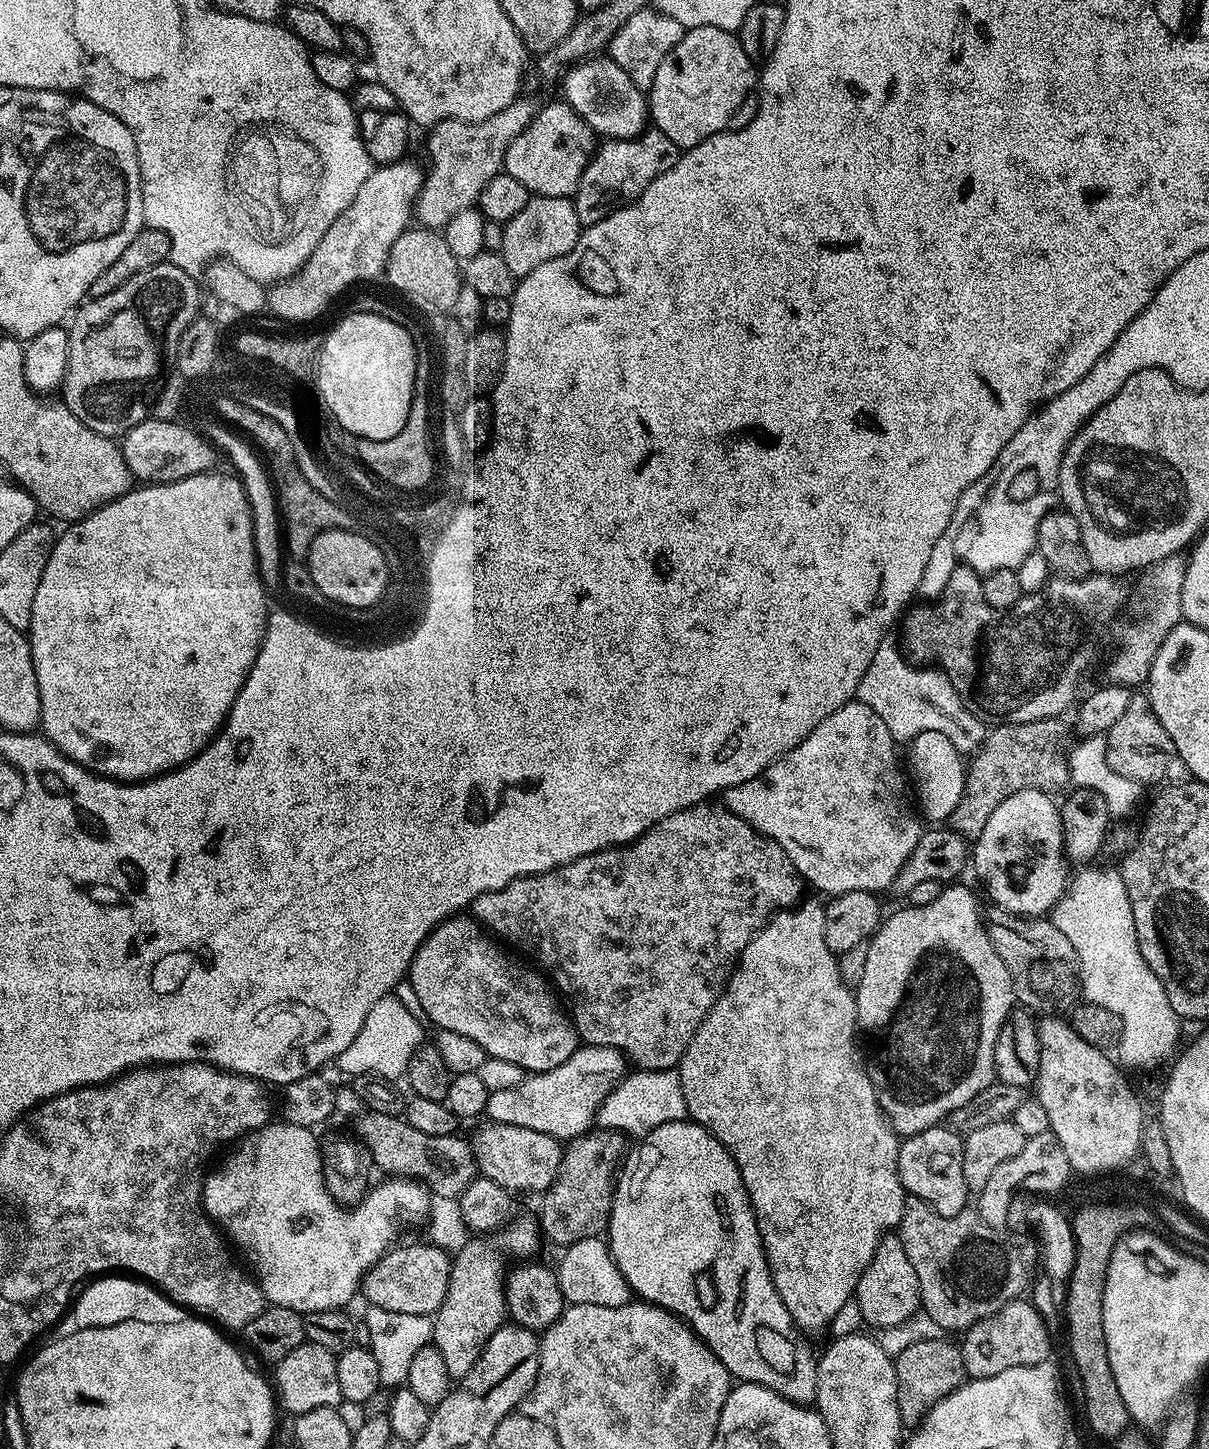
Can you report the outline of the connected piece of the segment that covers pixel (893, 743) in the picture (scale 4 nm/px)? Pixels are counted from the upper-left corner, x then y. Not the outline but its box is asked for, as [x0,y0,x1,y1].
[722,698,922,898]

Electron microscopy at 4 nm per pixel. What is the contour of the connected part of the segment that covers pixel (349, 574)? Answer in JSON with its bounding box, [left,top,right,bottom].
[306,529,388,609]

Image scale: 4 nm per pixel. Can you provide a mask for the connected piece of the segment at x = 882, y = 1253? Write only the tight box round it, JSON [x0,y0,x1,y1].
[854,1234,921,1330]

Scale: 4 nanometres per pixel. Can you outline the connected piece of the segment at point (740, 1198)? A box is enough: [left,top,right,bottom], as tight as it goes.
[606,1118,818,1406]

